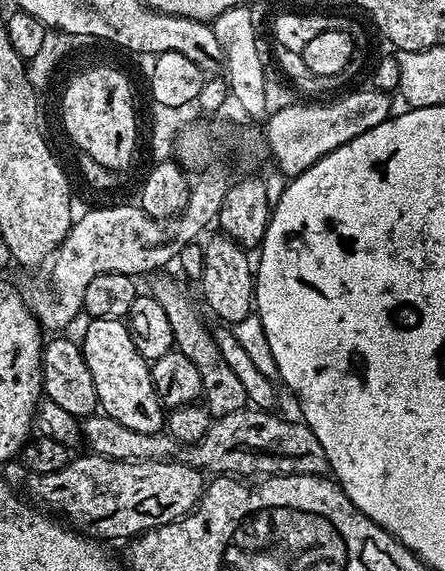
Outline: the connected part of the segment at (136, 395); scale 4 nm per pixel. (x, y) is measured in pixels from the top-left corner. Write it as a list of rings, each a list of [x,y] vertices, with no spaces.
[[[93,318],[86,324],[81,345],[85,364],[89,364],[89,372],[93,372],[102,413],[125,424],[125,428],[133,428],[133,432],[160,433],[165,426],[165,407],[153,388],[151,367],[141,352],[137,352],[137,344],[133,344],[126,321]]]

